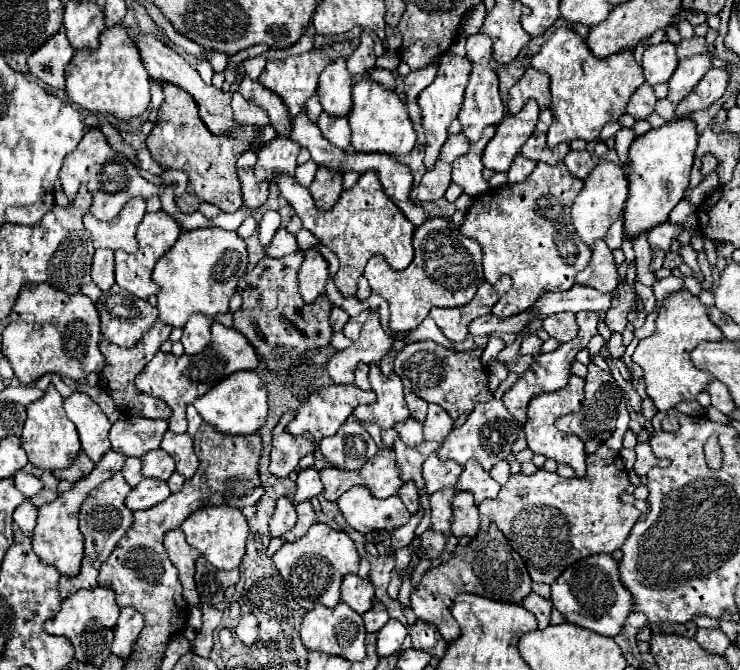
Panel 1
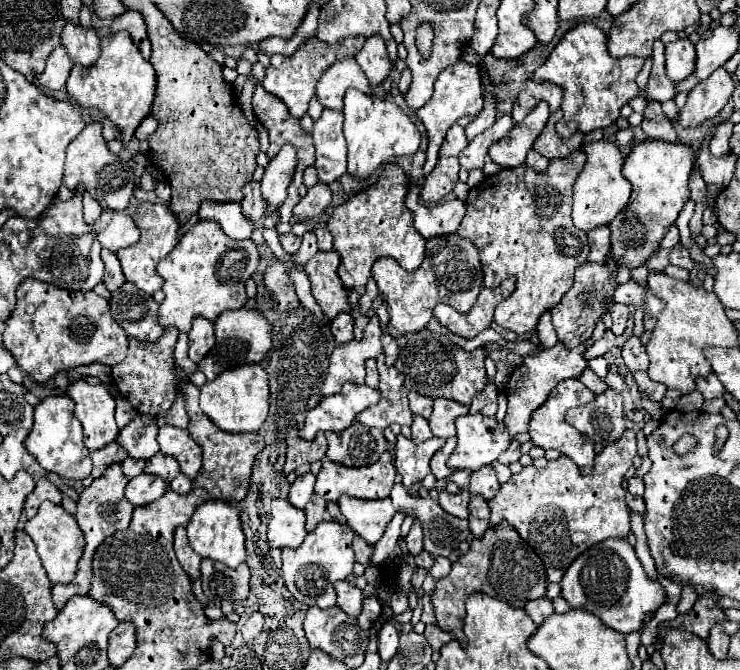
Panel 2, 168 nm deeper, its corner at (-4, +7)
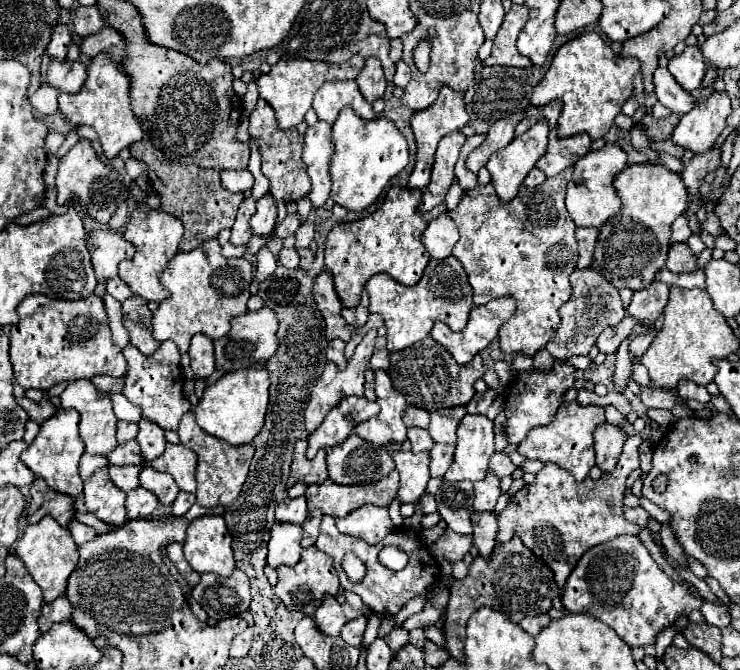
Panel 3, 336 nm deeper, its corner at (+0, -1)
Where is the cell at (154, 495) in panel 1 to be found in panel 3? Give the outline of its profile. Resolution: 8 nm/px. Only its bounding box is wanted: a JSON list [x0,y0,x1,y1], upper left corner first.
[126,487,158,519]

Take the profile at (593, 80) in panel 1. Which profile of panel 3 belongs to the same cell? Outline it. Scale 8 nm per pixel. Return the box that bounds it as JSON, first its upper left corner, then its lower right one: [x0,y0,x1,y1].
[530,31,638,139]

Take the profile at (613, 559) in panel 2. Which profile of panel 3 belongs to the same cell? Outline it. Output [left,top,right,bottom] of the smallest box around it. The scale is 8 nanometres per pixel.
[562,535,700,647]

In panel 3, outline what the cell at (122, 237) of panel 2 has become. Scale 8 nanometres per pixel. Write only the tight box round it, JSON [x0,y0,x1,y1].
[88,229,136,279]

